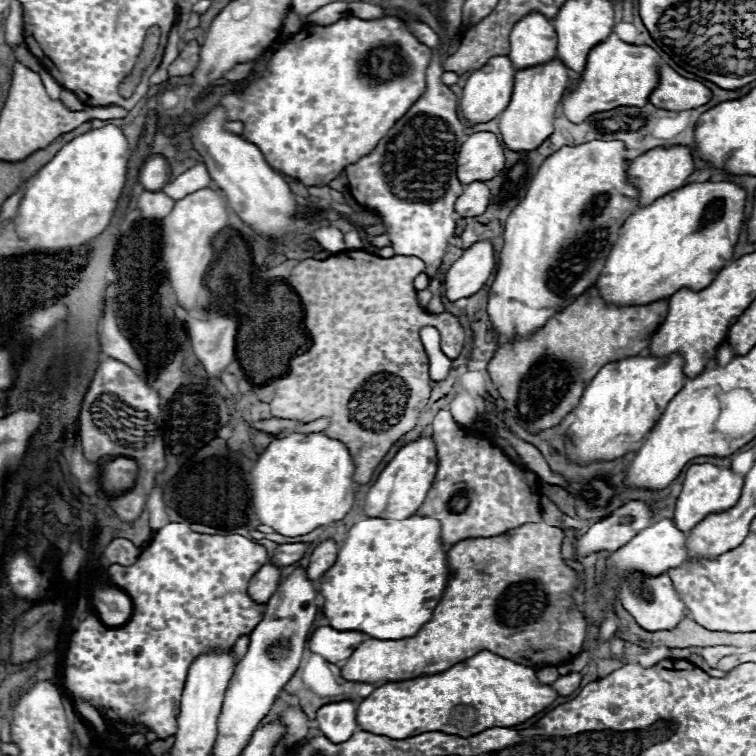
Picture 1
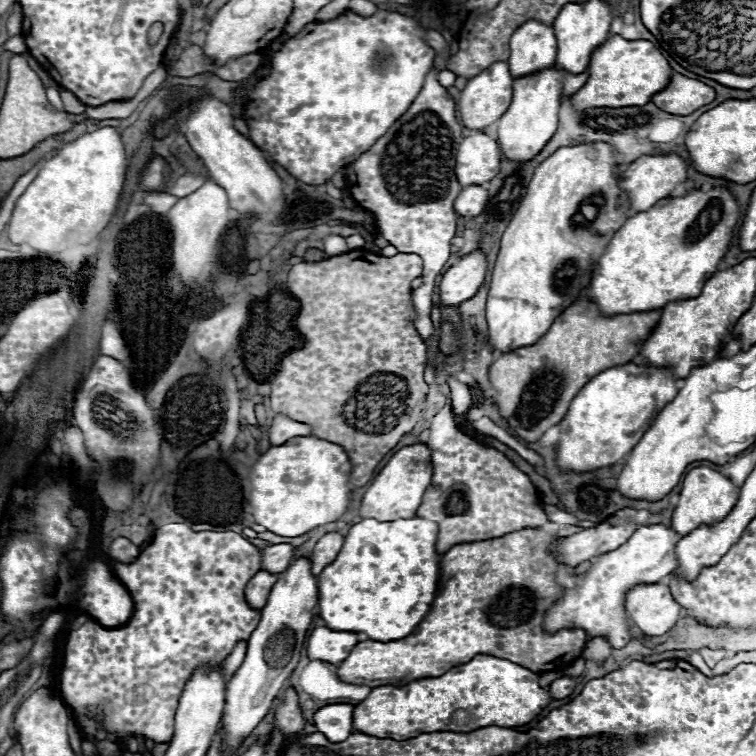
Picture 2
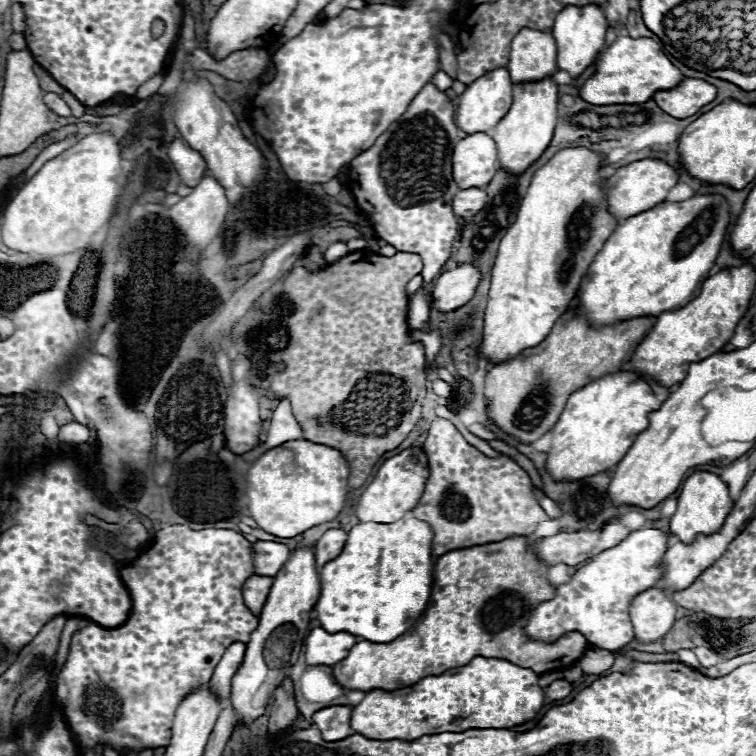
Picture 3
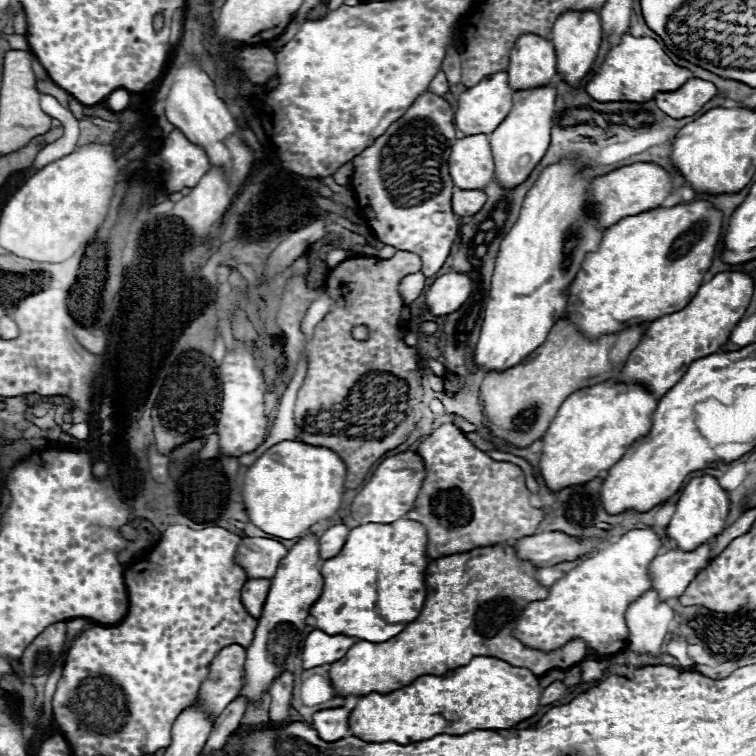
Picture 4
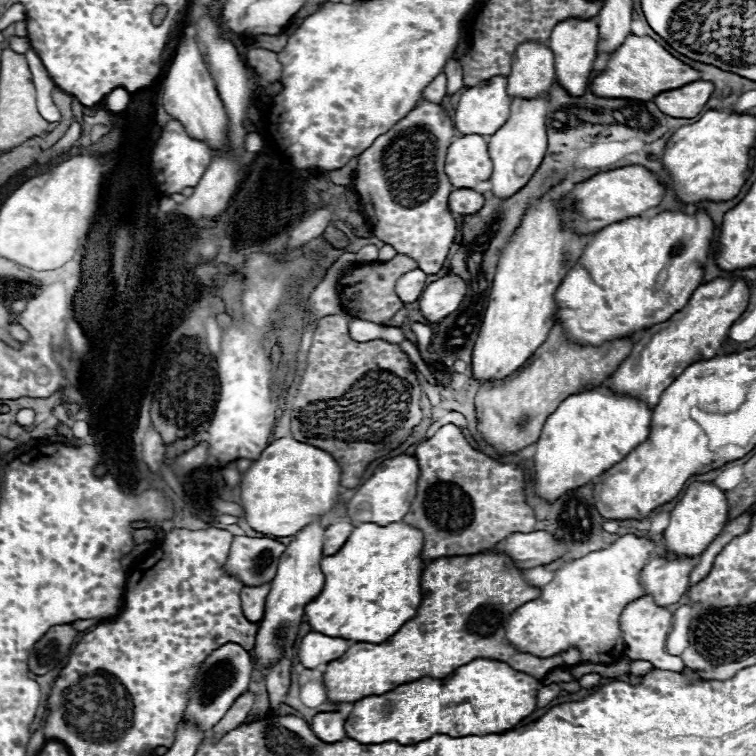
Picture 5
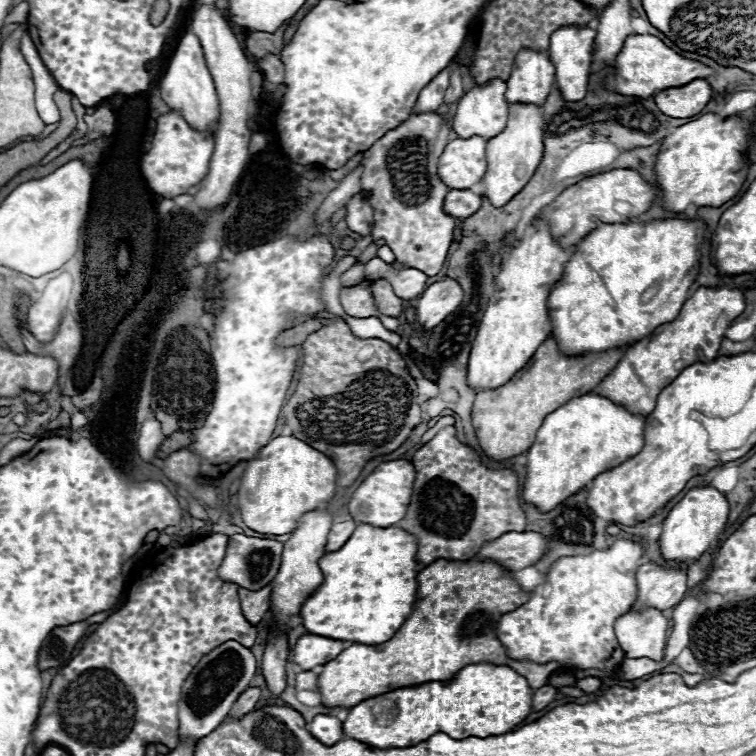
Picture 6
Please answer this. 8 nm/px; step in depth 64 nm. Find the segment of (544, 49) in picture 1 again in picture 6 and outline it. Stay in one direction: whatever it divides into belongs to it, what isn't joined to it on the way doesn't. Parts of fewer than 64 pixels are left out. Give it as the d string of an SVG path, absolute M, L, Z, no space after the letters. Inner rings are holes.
M522 50L516 60L510 78L506 80L508 104L536 104L542 106L554 88L554 66L544 52Z

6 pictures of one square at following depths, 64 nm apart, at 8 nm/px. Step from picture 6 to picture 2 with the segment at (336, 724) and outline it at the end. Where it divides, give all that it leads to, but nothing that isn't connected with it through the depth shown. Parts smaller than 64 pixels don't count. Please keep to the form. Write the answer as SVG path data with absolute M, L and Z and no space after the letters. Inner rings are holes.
M352 704L324 706L314 714L314 726L330 742L342 742L354 732L354 728L352 728L352 710L354 710Z

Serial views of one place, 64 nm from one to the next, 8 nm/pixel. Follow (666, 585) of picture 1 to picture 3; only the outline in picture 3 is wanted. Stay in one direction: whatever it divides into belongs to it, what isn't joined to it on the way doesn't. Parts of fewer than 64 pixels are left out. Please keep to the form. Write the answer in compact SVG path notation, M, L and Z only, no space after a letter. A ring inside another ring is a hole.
M660 588L640 592L630 604L634 638L640 644L654 644L676 622L676 604Z

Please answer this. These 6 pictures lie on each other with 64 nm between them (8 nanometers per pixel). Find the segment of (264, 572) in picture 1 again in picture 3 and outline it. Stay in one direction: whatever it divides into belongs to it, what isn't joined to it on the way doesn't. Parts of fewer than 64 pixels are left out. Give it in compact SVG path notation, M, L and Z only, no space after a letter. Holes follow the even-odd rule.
M252 576L246 580L242 594L246 606L254 616L258 616L258 610L262 610L262 602L266 602L266 594L270 592L270 586L272 586L272 578L268 576Z

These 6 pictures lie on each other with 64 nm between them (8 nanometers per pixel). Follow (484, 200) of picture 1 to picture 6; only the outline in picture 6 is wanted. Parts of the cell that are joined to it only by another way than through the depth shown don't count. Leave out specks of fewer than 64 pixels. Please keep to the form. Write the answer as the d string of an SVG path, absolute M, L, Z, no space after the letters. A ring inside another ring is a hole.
M450 190L444 198L444 212L454 218L468 218L482 204L482 196L472 190Z

